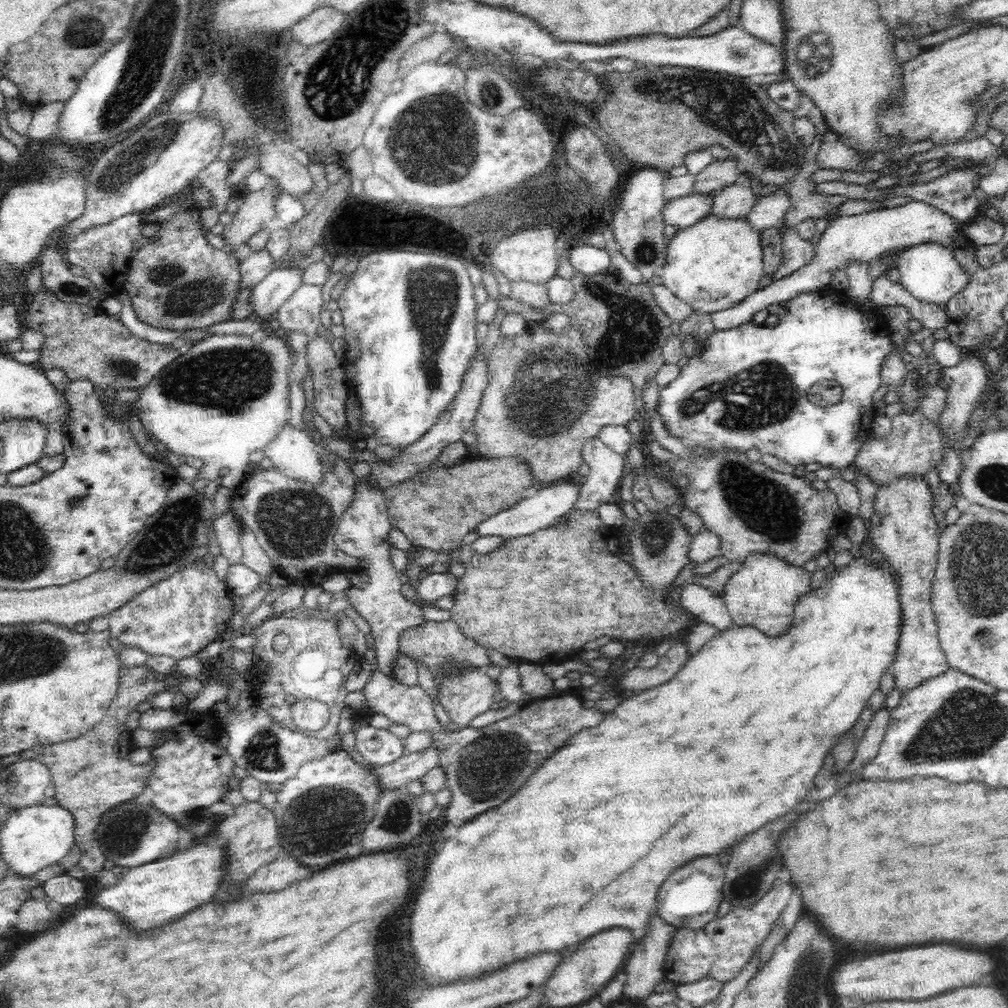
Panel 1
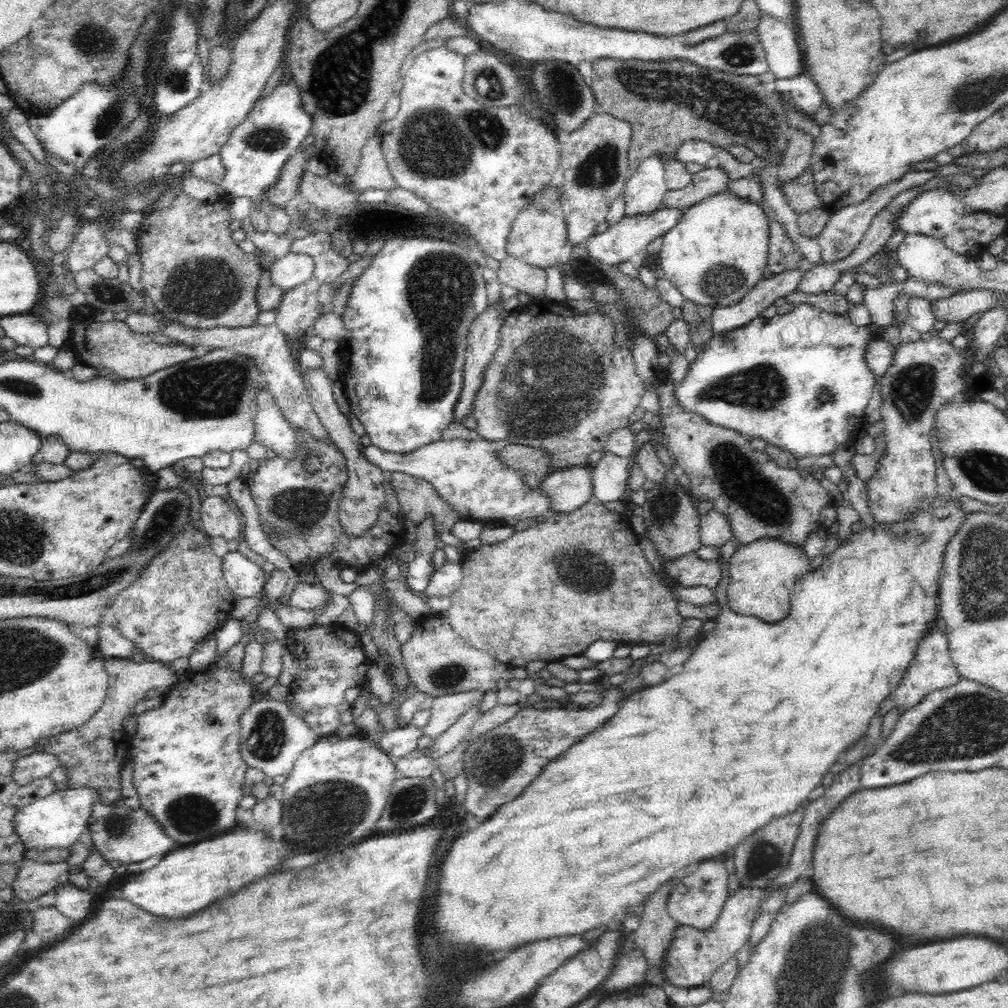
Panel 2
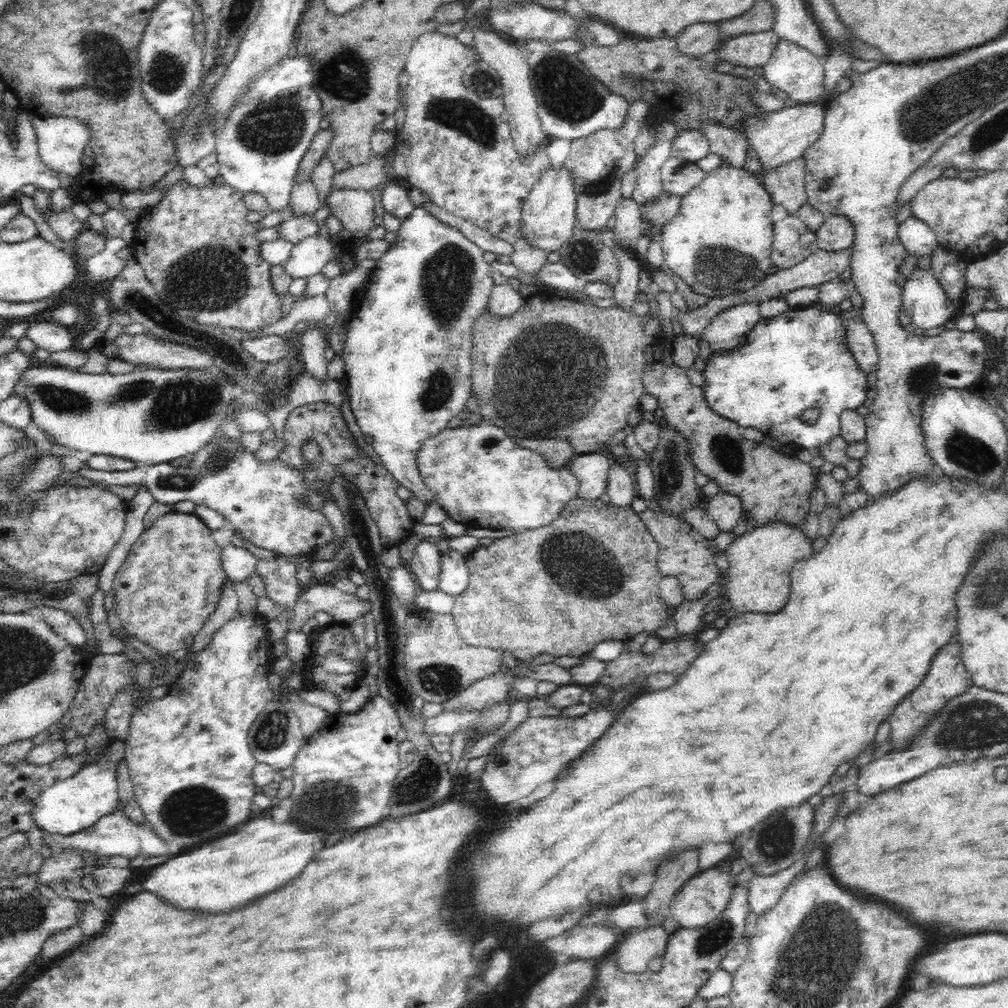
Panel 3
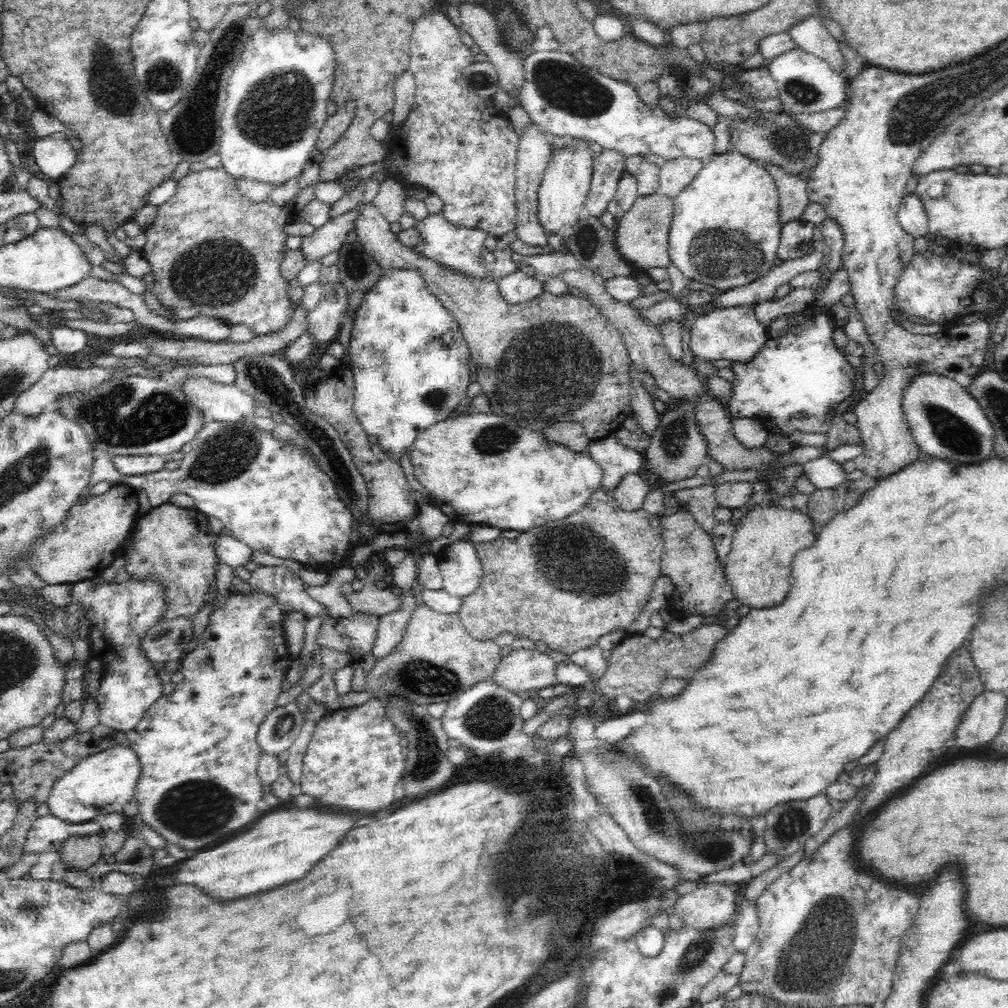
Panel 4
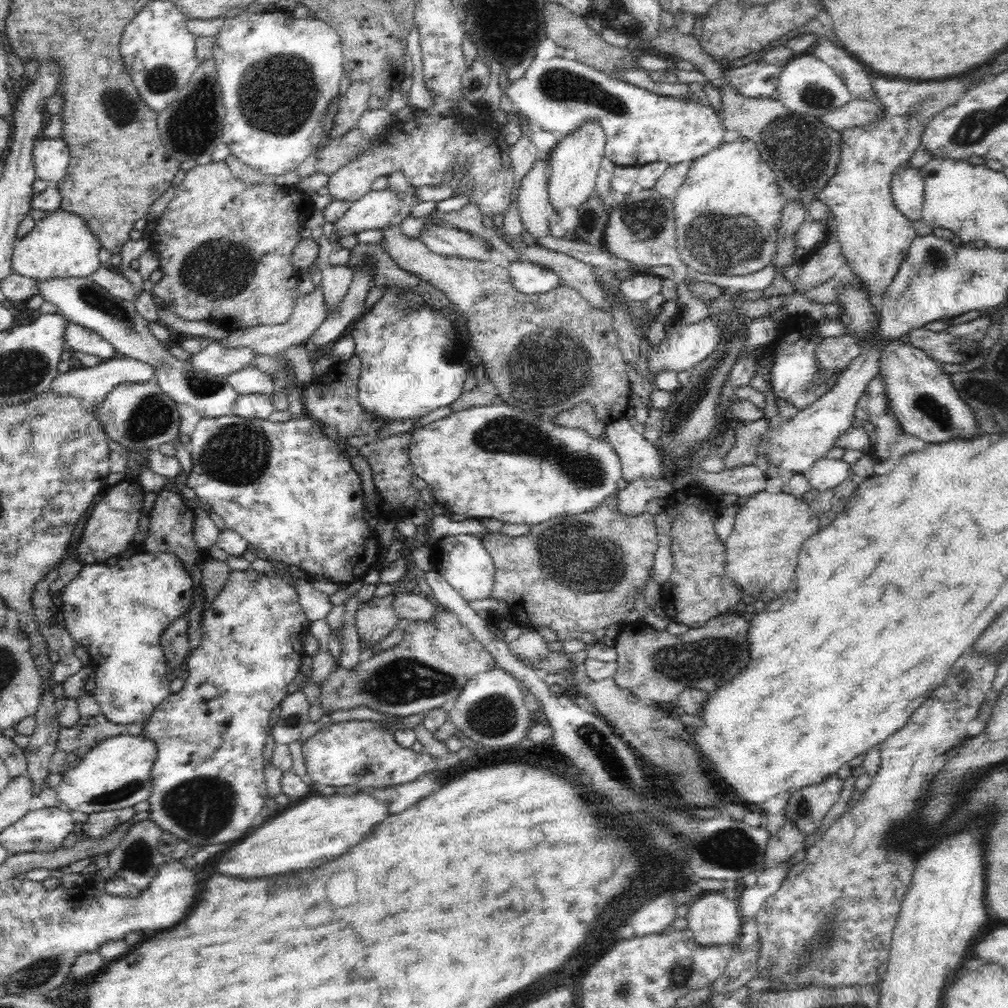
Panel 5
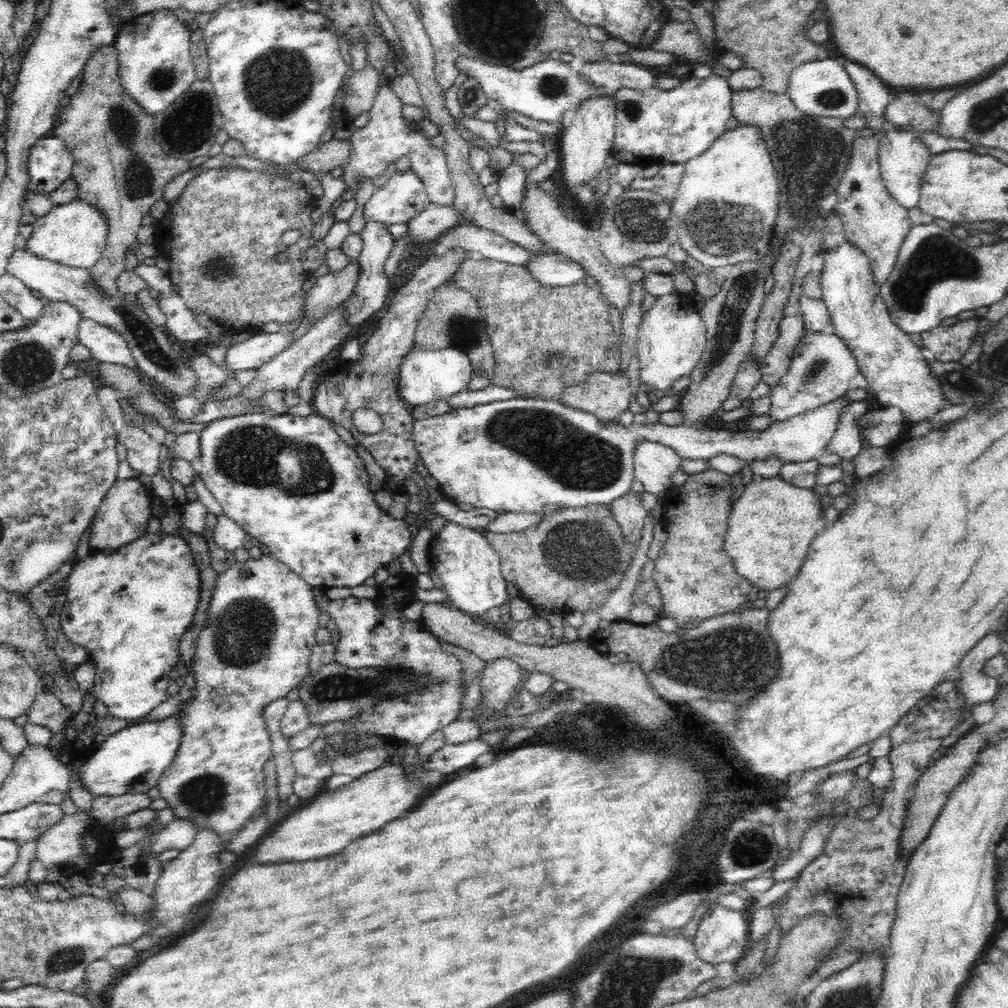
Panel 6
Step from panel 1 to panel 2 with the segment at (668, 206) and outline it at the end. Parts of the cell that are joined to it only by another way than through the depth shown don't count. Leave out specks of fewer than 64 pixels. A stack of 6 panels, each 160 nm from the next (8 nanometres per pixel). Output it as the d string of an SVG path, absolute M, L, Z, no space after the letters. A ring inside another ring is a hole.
M664 208L652 212L652 214L638 214L638 216L624 216L619 222L610 225L603 233L591 236L586 242L587 253L593 260L599 260L604 264L620 264L630 260L638 252L643 253L646 246L658 236L664 236L672 226L676 226L682 220L685 209Z

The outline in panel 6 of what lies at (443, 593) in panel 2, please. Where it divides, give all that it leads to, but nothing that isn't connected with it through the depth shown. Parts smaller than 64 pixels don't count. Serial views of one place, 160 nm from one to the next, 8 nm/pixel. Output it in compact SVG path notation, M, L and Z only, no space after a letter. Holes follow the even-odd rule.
M446 521L433 538L430 561L450 595L451 607L480 618L487 610L508 602L507 582L501 573L500 557L482 530Z

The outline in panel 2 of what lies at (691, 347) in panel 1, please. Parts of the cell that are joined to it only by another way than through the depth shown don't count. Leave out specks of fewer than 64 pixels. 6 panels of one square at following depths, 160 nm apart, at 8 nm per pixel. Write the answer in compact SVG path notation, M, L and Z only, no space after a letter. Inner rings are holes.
M684 300L681 306L682 319L691 327L690 338L695 350L701 353L707 346L707 342L714 336L711 316L714 308L700 306L695 302Z

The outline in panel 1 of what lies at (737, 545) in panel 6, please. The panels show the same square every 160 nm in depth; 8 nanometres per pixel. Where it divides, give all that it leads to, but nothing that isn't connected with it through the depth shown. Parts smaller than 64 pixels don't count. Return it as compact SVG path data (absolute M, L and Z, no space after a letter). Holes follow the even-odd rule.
M750 554L727 582L722 596L733 624L753 626L766 636L782 636L793 625L795 604L810 591L811 574L803 566L792 566L771 554Z

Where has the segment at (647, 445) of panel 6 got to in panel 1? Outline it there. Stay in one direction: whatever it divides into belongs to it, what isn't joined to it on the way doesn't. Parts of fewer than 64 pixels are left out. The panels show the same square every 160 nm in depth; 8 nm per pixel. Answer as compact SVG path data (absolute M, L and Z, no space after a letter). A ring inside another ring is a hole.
M554 482L548 485L540 485L535 496L527 500L521 500L510 510L501 511L494 514L490 518L480 522L474 531L478 532L480 537L500 536L504 541L510 541L514 538L528 537L535 534L536 530L548 528L552 524L557 523L572 512L574 502L580 496L580 487L572 482Z

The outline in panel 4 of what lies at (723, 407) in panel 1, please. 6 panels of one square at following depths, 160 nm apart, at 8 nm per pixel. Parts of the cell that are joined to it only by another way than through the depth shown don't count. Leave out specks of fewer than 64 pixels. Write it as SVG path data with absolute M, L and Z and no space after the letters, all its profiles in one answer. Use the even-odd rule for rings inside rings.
M814 304L808 305L799 313L792 313L776 317L768 326L765 326L765 343L760 352L751 361L734 361L731 365L735 374L731 381L732 394L728 399L728 412L734 418L749 418L757 425L766 424L766 430L777 426L786 436L791 438L793 432L801 430L810 434L827 434L832 428L830 414L836 404L843 402L854 392L856 375L850 362L834 345L832 334L836 333L840 321L834 320L832 312L822 310ZM794 414L805 414L803 419L794 418Z

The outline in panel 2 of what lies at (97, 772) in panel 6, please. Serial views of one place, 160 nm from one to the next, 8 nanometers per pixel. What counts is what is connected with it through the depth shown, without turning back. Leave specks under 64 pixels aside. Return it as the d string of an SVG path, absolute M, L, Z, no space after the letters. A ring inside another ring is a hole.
M67 788L60 792L52 792L44 798L34 800L32 804L21 808L13 818L13 829L20 837L25 852L36 850L42 854L50 848L66 848L78 842L80 834L86 831L92 818L92 808L99 803L99 792L95 788Z

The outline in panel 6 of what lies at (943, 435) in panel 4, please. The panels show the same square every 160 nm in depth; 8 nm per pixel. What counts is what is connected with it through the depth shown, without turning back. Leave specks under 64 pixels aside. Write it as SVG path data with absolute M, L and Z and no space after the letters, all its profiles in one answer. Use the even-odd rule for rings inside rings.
M846 241L833 251L825 249L821 253L824 258L820 283L822 285L822 300L830 313L834 334L844 341L844 344L855 356L859 371L868 382L868 390L876 395L878 402L886 407L898 406L904 414L903 420L910 425L924 422L924 420L933 420L931 430L946 430L948 426L951 426L950 421L938 423L938 419L934 419L936 414L942 410L944 400L947 398L942 393L942 387L938 385L938 379L930 371L927 352L918 347L908 337L908 334L892 320L884 299L879 295L879 286L872 273L871 261L859 248L851 244L852 242Z

